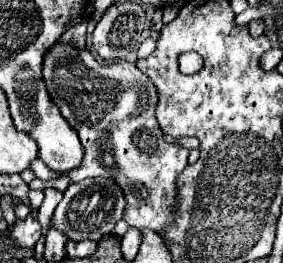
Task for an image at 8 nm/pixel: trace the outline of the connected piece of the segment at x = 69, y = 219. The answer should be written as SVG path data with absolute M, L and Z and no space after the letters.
M85 178L67 186L63 200L59 202L53 214L53 228L63 232L69 240L99 240L105 234L111 234L115 224L123 218L127 200L123 190L115 180L109 178Z

